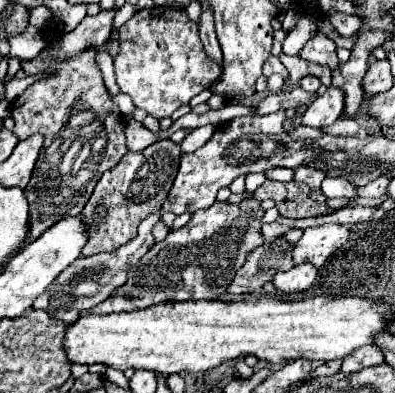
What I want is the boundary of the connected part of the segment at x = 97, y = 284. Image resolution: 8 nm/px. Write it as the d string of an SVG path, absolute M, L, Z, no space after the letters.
M154 211L152 215L148 215L142 223L140 223L140 231L136 235L136 239L132 239L130 243L122 245L120 249L112 251L112 253L98 253L98 255L90 255L90 257L78 257L70 267L66 267L56 281L34 301L34 309L42 309L48 315L54 315L56 319L64 321L66 325L72 325L80 319L80 313L86 309L92 309L94 305L102 303L106 297L110 297L114 293L114 289L118 289L122 283L126 283L126 275L130 265L138 263L138 259L148 251L148 247L152 247L154 237L152 237L152 227L160 221L160 211Z

